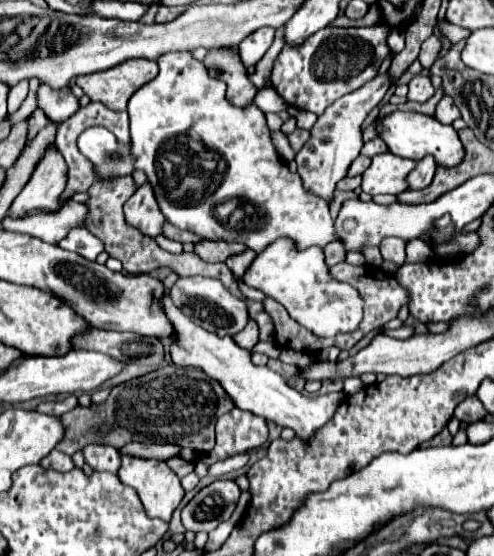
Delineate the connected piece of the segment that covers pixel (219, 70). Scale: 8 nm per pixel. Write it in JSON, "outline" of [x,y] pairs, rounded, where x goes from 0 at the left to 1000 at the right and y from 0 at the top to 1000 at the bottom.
{"outline":[[[425,86],[409,115],[429,140],[457,147],[462,180],[474,191],[498,194],[514,183],[522,158],[506,147],[482,86]]]}

